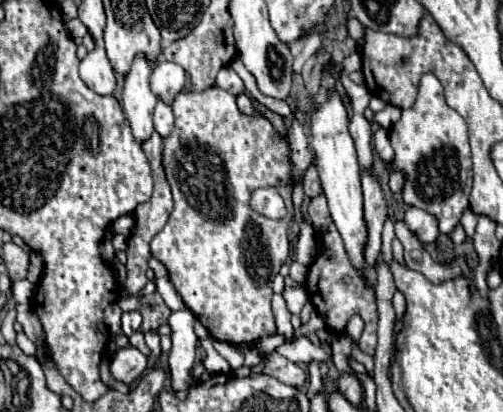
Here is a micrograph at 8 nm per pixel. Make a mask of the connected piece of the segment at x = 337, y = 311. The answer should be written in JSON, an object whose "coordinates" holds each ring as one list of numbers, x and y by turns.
{"coordinates":[[317,196,311,200,309,218,313,222,313,228,319,230,321,250,319,250,315,262,309,266,307,296,313,302,313,306,317,308,319,316,325,320,325,326,335,334,341,334,345,330,349,318,353,314,359,314,365,320,365,330,361,334,361,350,373,356,375,346,377,346,377,320,379,320,377,318,377,304,375,304,375,282,377,282,375,270,365,268,363,274,359,274,359,270,349,262,343,240,341,240,335,224,331,222,325,196]]}

